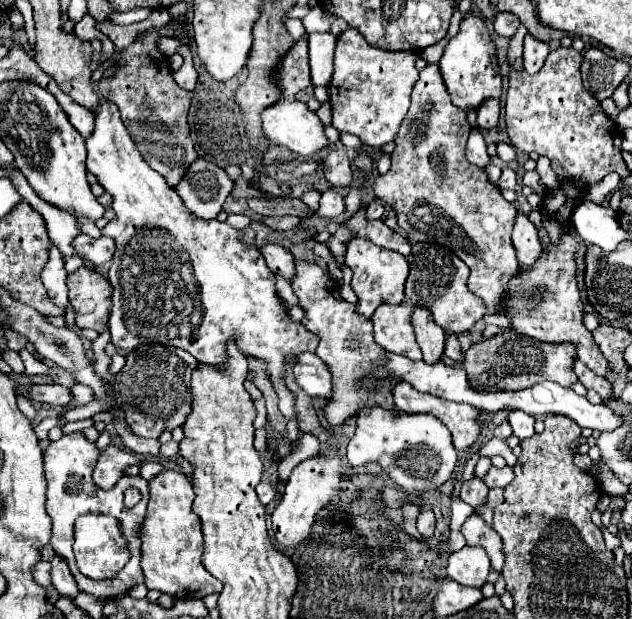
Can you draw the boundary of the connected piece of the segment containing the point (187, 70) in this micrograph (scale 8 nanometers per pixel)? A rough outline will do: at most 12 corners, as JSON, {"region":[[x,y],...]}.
{"region":[[190,50],[182,52],[184,64],[174,72],[182,88],[194,90],[198,72]]}

